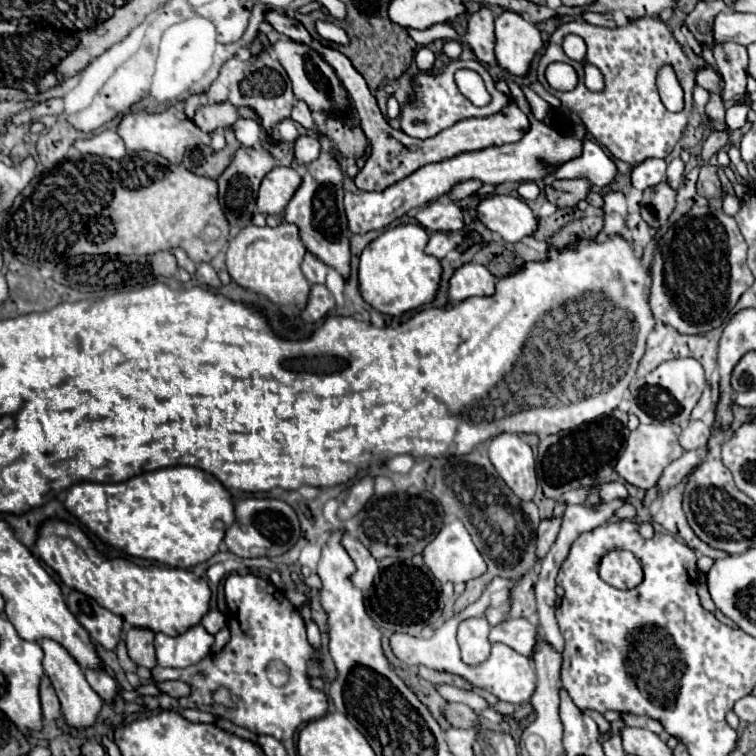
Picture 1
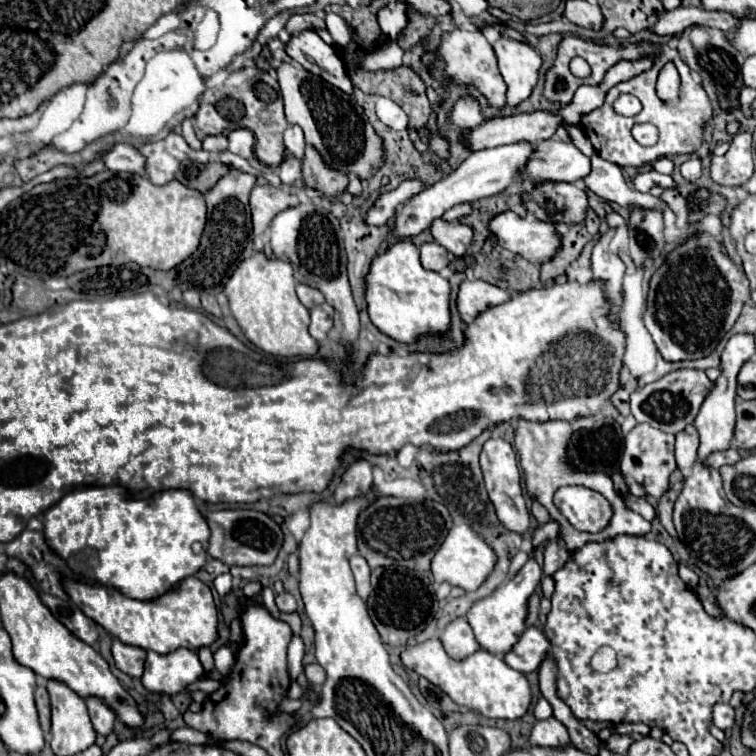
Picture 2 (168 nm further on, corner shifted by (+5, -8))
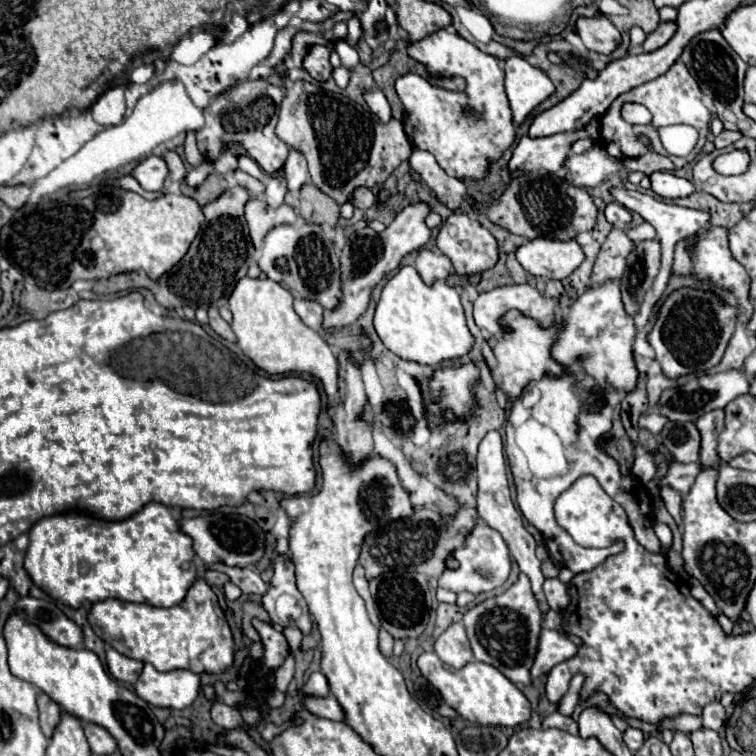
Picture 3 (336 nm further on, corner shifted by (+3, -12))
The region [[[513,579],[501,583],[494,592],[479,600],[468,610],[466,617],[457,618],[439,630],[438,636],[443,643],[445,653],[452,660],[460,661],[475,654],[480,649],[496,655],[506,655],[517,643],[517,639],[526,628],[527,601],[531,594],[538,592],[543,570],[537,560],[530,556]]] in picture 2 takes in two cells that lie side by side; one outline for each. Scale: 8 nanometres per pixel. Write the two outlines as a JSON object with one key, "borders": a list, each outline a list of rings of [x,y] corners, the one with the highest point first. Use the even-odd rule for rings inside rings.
{"borders":[[[[533,555],[530,557],[513,579],[507,578],[507,581],[501,583],[494,592],[479,600],[468,610],[466,619],[475,634],[476,643],[480,644],[480,649],[496,655],[506,655],[525,630],[528,598],[531,594],[538,592],[542,577],[544,577],[537,560]]],[[[466,617],[451,621],[444,629],[439,630],[438,636],[443,643],[445,653],[452,660],[465,660],[480,650],[480,644],[476,643],[475,634]]]]}

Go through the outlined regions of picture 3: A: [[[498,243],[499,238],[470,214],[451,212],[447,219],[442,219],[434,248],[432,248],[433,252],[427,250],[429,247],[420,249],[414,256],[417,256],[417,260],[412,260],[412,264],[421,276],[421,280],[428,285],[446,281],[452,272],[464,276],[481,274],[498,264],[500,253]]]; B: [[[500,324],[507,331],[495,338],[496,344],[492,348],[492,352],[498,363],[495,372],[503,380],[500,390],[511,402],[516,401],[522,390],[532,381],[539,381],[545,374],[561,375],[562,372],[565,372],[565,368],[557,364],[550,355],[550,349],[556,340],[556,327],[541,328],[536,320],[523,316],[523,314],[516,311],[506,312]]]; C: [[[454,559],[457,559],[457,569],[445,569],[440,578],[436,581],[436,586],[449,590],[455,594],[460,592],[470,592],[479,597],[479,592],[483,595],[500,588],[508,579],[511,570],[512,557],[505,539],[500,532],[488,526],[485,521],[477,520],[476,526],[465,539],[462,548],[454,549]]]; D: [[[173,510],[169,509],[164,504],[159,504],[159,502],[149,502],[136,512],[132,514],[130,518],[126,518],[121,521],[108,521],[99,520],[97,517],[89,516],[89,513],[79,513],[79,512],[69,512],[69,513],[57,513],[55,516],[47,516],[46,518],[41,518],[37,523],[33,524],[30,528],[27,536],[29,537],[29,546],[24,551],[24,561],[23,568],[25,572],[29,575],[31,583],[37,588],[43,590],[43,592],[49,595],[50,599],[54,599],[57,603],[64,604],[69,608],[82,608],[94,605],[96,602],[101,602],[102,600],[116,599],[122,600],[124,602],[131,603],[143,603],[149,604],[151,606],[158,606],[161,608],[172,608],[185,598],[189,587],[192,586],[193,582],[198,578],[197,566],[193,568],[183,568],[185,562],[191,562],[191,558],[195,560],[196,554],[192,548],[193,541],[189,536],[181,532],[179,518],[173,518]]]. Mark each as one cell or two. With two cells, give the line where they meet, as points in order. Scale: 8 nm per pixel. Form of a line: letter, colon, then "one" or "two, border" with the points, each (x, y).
A: two, border (434, 248), (437, 248), (450, 261), (453, 271)
B: one
C: one
D: one

